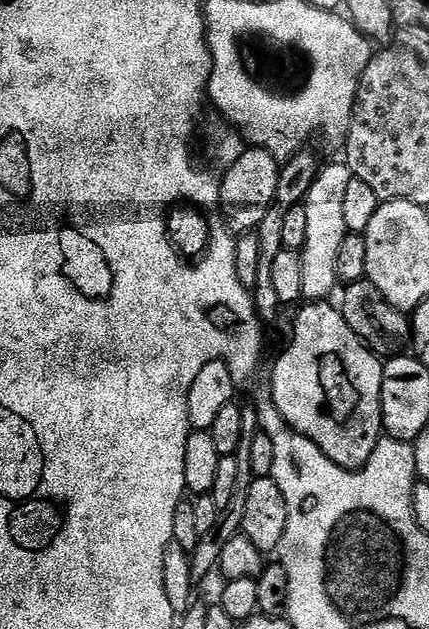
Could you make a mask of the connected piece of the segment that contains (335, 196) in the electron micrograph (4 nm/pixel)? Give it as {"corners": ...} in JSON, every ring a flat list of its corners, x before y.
{"corners":[[338,160,331,166,323,165,318,171,315,182,308,191,304,201,308,212,308,233,304,240,304,248,300,252,303,263,303,299,307,303,329,299,340,283,336,276,336,255,340,253,340,244,344,244,348,233,344,224,344,195,352,175,345,161]]}

